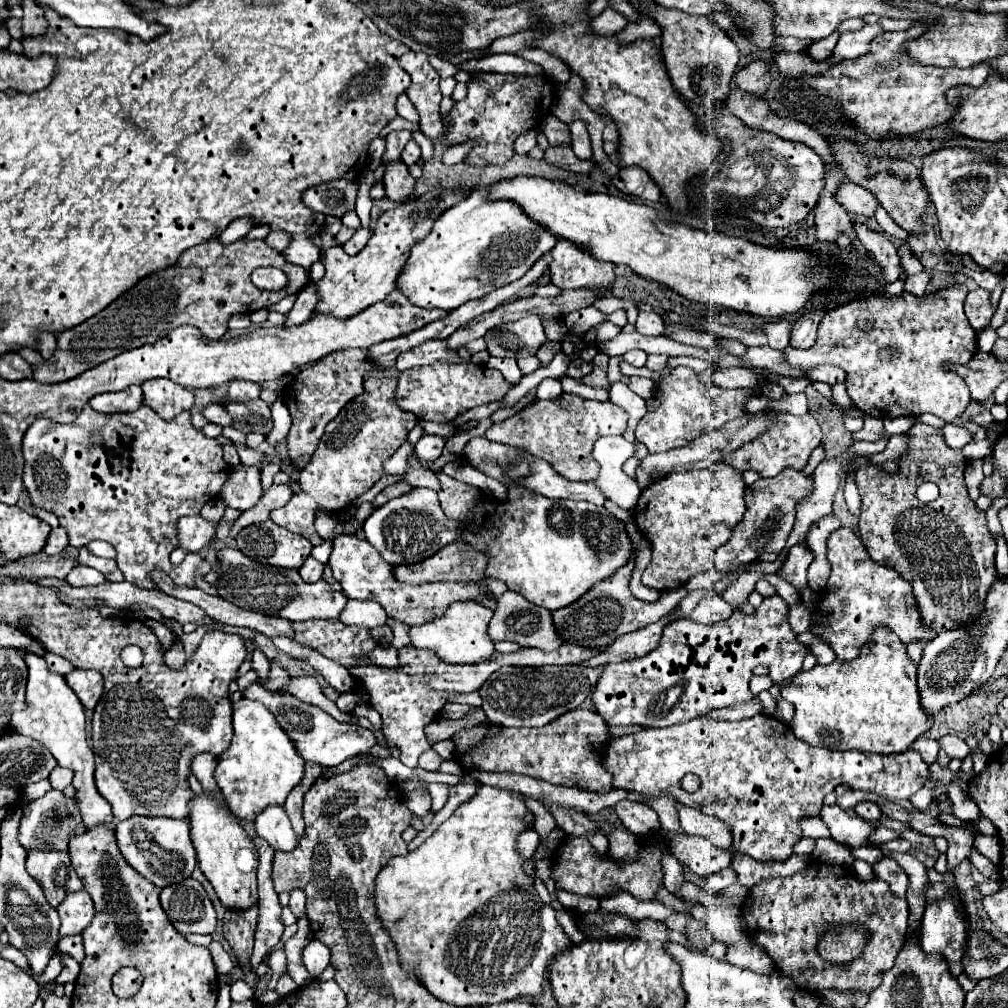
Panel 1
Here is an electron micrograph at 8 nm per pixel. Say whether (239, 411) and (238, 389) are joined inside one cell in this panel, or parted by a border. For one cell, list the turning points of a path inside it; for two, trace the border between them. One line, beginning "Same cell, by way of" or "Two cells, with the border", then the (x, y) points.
Two cells, with the border (225, 398), (228, 401), (241, 402), (248, 402), (251, 400), (260, 399)

